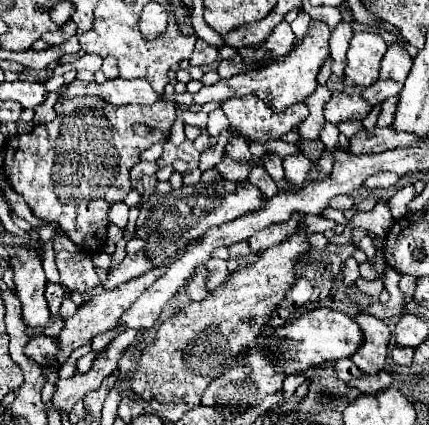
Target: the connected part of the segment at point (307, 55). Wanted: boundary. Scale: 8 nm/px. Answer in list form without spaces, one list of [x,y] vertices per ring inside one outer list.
[[[310,20],[310,26],[308,26],[308,32],[306,36],[302,38],[302,42],[292,50],[292,54],[280,58],[278,62],[272,62],[270,66],[264,66],[264,68],[258,68],[258,70],[252,70],[252,72],[242,72],[242,74],[236,74],[228,80],[220,80],[218,84],[214,86],[204,86],[200,92],[191,94],[188,91],[183,94],[175,93],[172,98],[168,100],[174,100],[177,105],[185,104],[190,106],[192,104],[199,104],[200,106],[206,104],[206,102],[212,102],[212,100],[218,100],[218,102],[224,102],[228,98],[234,98],[234,96],[246,96],[246,94],[256,94],[258,98],[262,98],[272,110],[280,112],[284,110],[286,106],[290,104],[296,104],[296,102],[304,102],[318,86],[316,82],[316,76],[318,76],[318,70],[320,66],[324,64],[324,60],[330,56],[328,54],[328,38],[330,38],[330,28],[322,22],[322,20]]]

